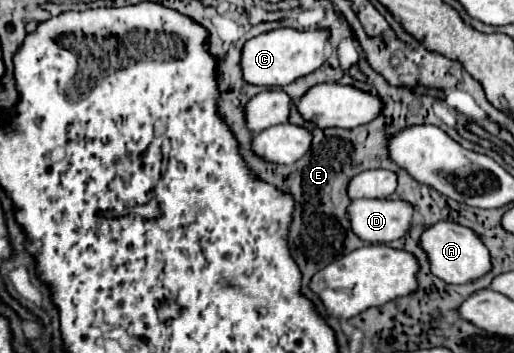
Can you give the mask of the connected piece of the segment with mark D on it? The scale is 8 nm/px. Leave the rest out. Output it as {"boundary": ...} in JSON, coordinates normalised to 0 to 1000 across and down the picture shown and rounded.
{"boundary":[[[687,567],[675,618],[695,674],[718,691],[753,691],[780,674],[804,612],[804,584],[784,567]]]}

